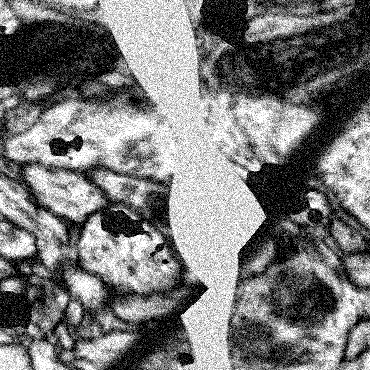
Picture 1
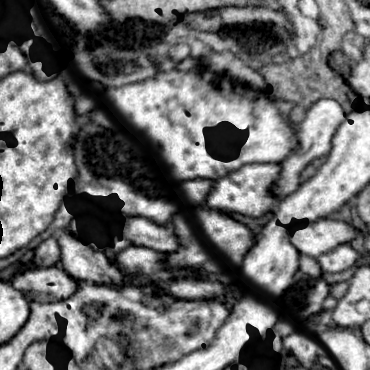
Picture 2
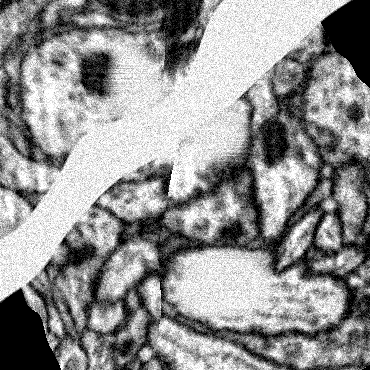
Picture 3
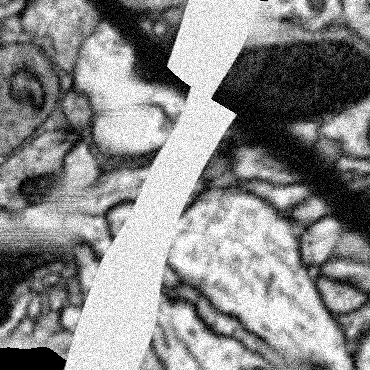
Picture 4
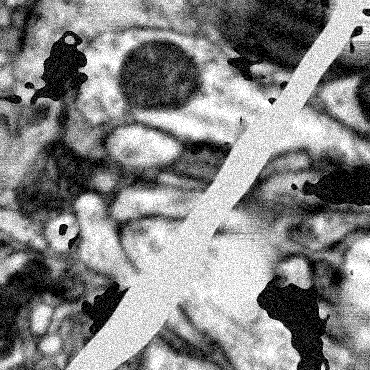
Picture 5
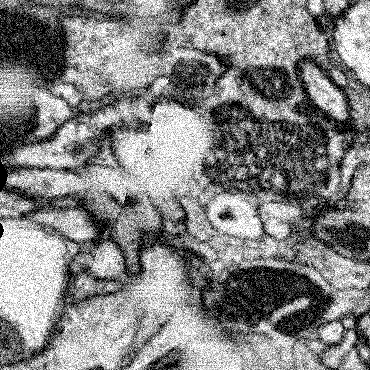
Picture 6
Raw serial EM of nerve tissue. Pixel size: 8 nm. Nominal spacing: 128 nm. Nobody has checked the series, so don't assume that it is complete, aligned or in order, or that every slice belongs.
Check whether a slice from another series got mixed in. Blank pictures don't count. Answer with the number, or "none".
none

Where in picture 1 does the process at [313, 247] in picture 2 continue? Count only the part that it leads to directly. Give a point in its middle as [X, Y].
[3, 237]

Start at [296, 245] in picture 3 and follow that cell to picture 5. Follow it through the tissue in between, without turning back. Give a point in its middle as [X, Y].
[318, 234]

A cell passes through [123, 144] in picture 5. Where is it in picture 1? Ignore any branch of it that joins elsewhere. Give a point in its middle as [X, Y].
[65, 193]

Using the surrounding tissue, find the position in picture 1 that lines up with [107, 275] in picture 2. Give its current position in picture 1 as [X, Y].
[286, 252]

